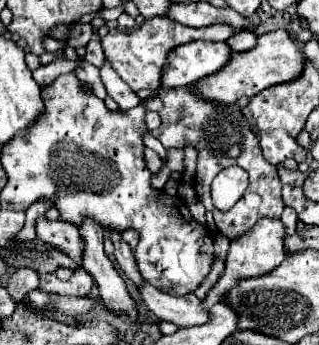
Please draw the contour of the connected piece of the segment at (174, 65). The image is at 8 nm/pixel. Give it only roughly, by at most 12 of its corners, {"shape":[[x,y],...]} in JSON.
{"shape":[[192,41],[168,53],[152,97],[216,73],[226,43]]}

